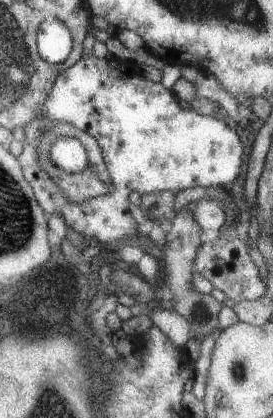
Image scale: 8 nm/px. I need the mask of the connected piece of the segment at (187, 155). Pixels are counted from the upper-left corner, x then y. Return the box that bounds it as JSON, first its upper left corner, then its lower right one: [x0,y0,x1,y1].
[17,55,245,246]

